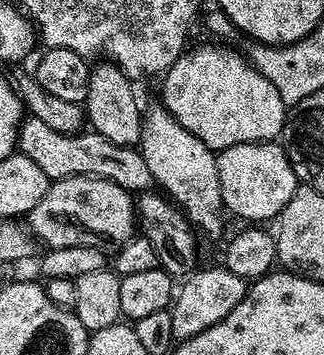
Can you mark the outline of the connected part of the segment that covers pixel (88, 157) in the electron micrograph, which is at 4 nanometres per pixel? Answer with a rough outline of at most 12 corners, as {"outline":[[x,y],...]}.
{"outline":[[28,117],[19,154],[49,181],[89,175],[133,193],[154,180],[136,147]]}

